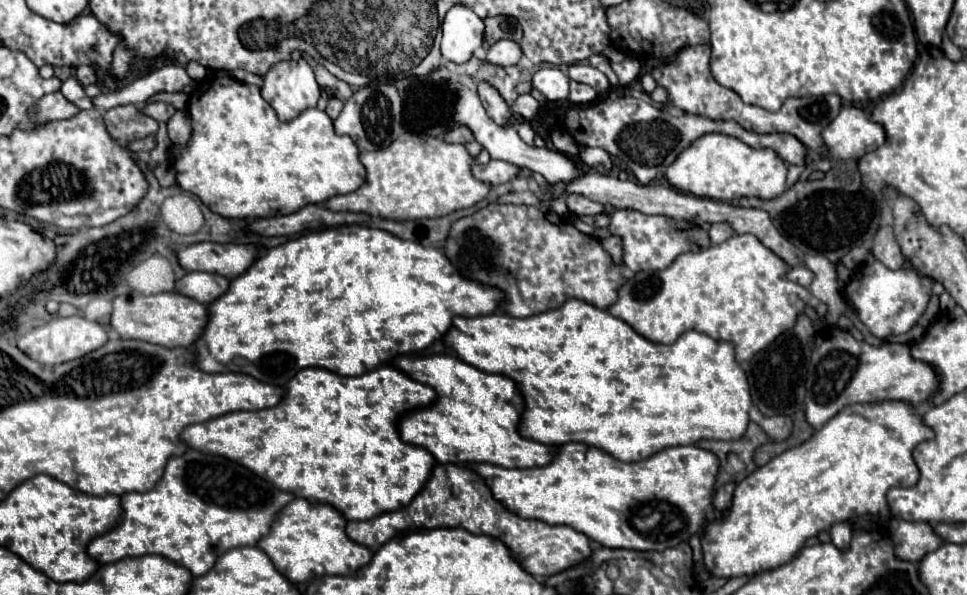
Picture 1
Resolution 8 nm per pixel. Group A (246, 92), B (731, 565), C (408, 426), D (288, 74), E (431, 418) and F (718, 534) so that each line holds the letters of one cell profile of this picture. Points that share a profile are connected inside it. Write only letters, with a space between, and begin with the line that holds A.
A
B F
C E
D

